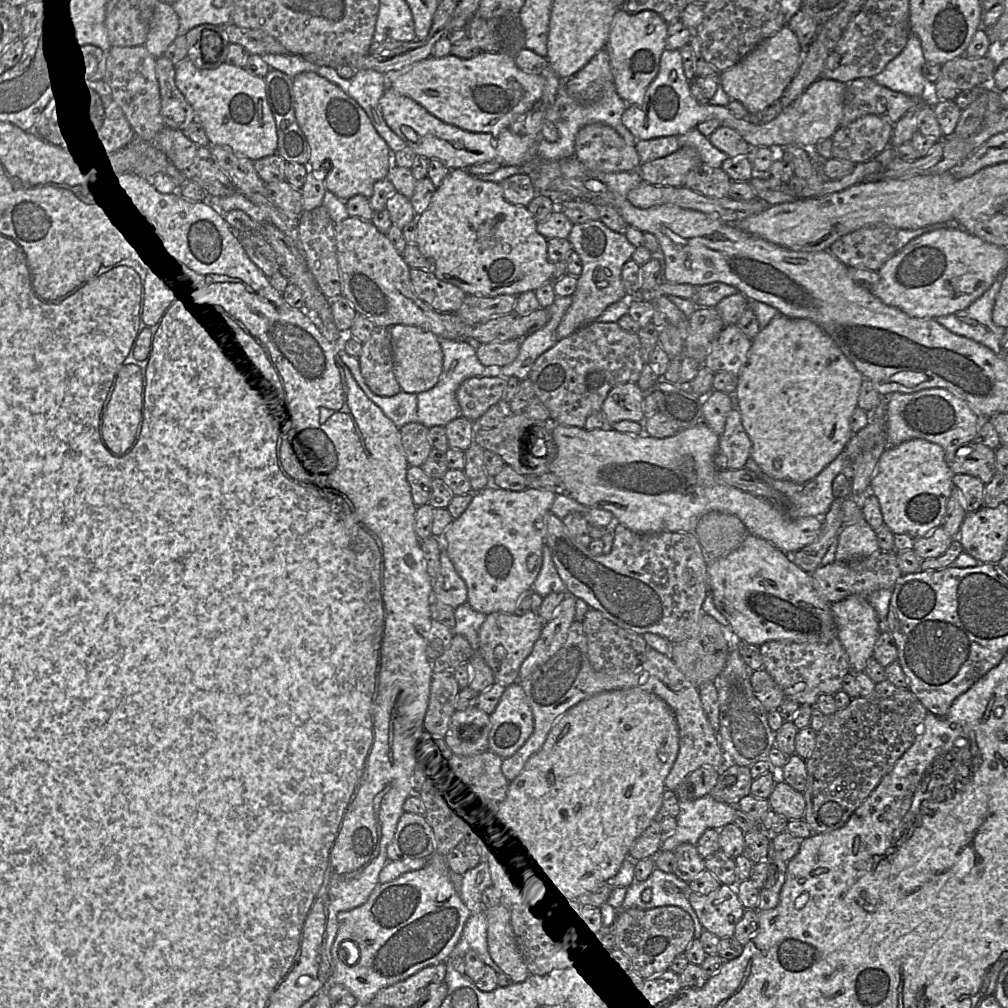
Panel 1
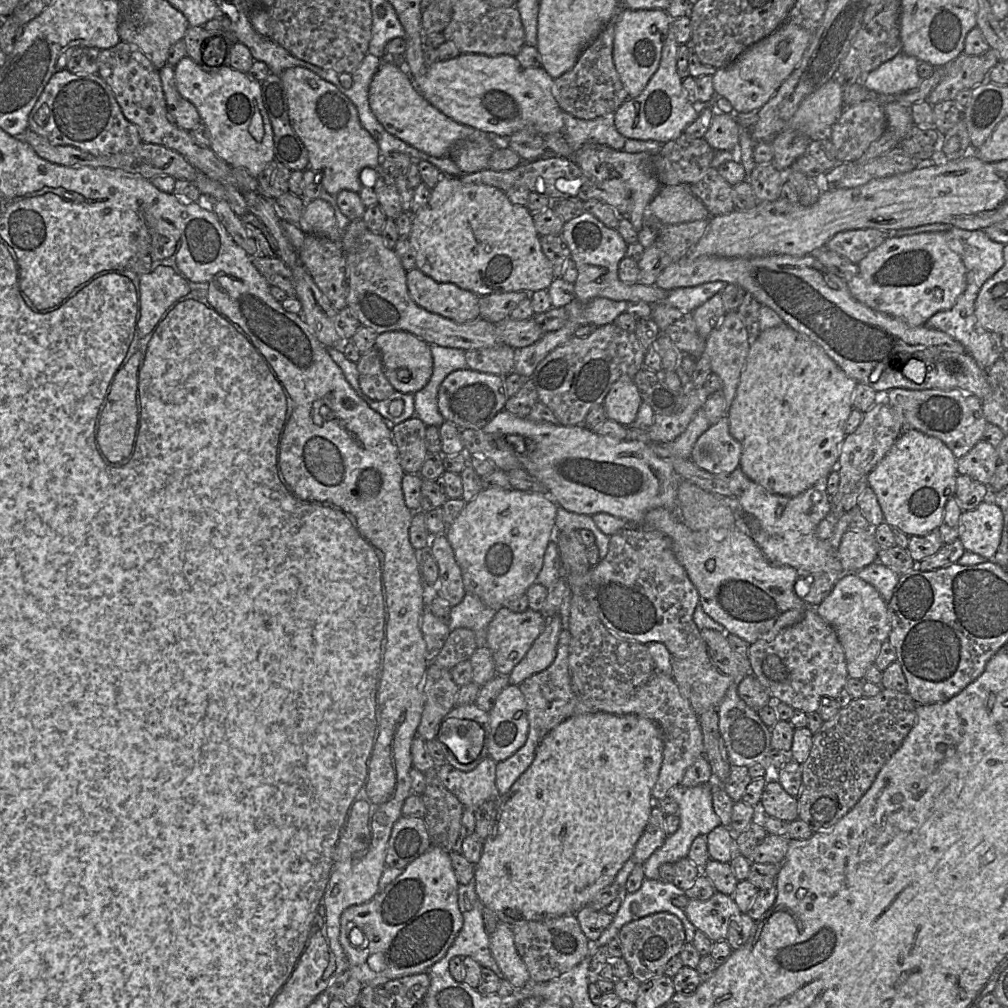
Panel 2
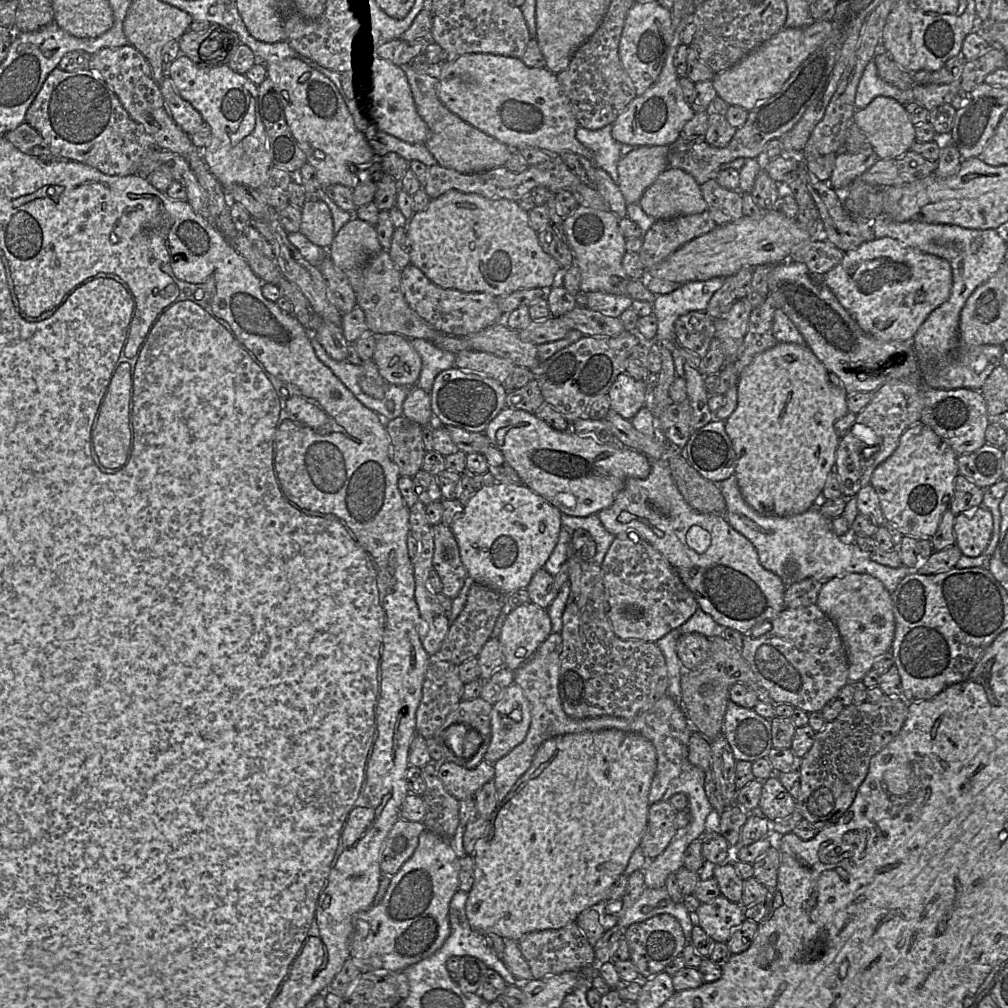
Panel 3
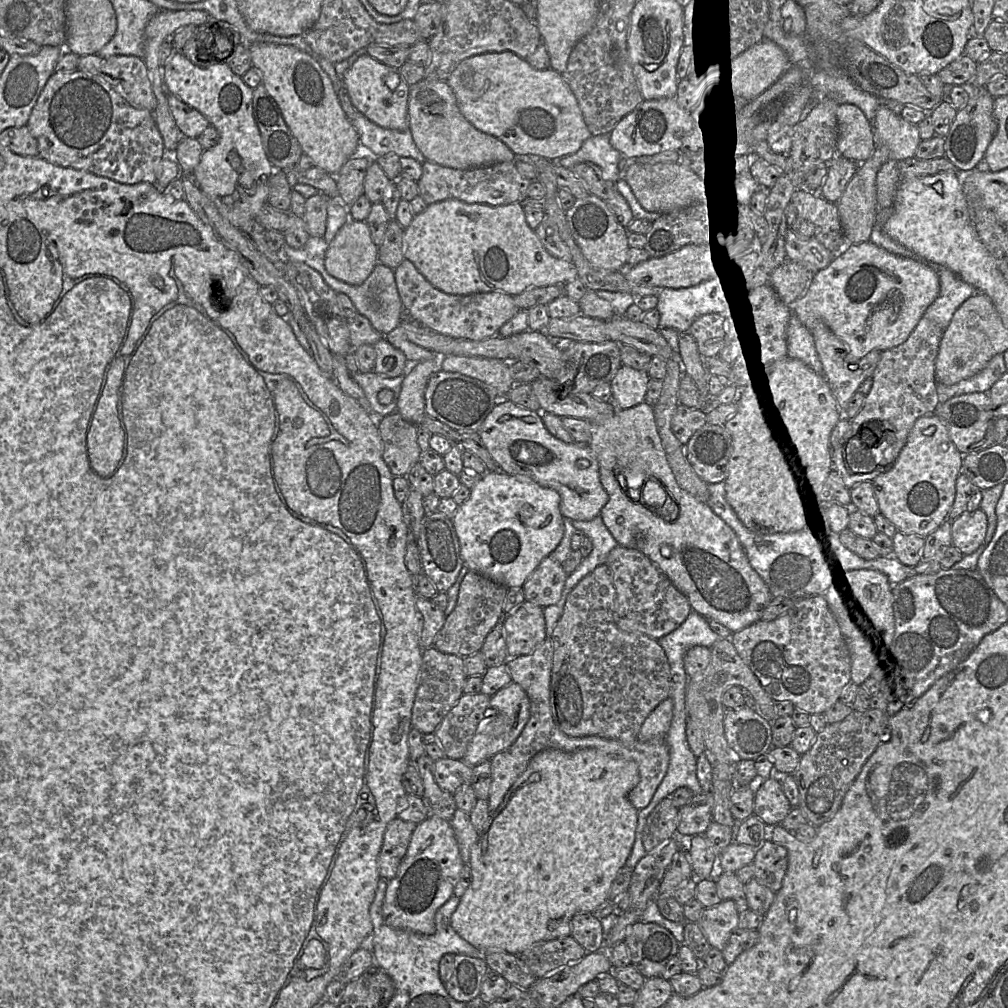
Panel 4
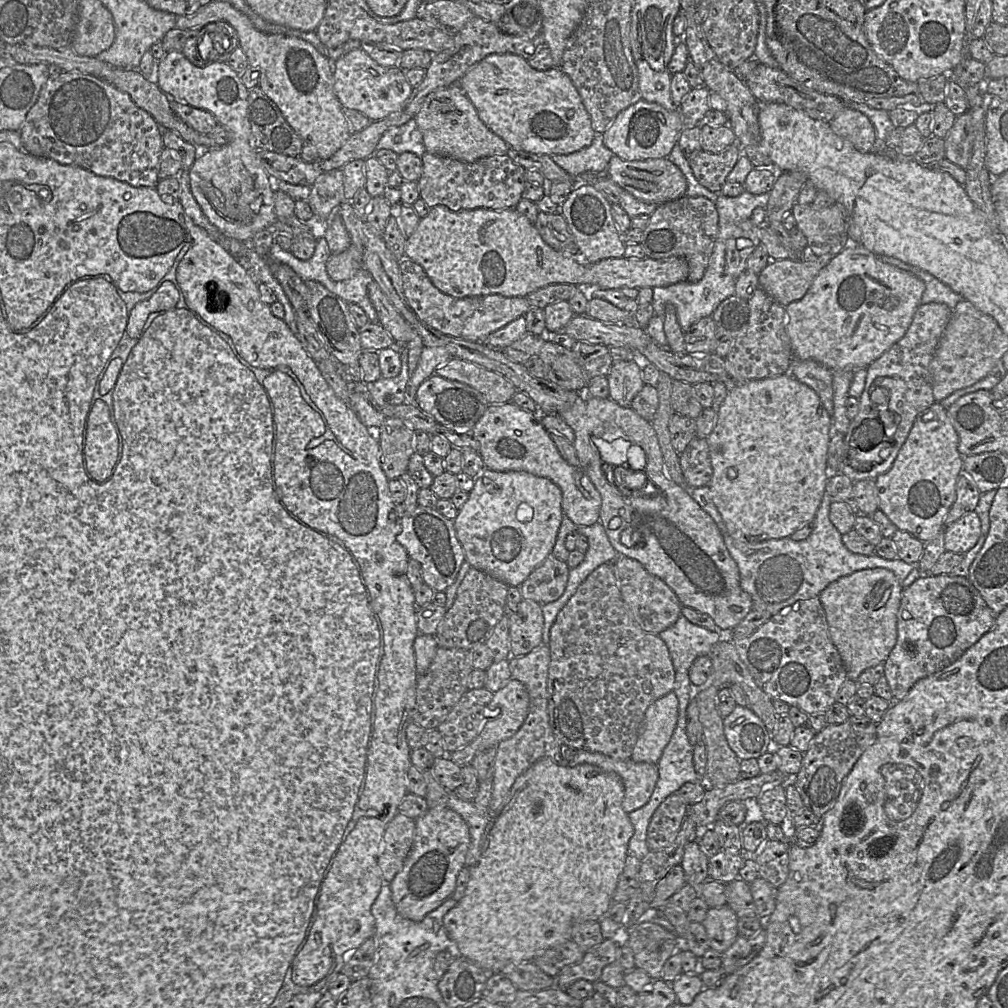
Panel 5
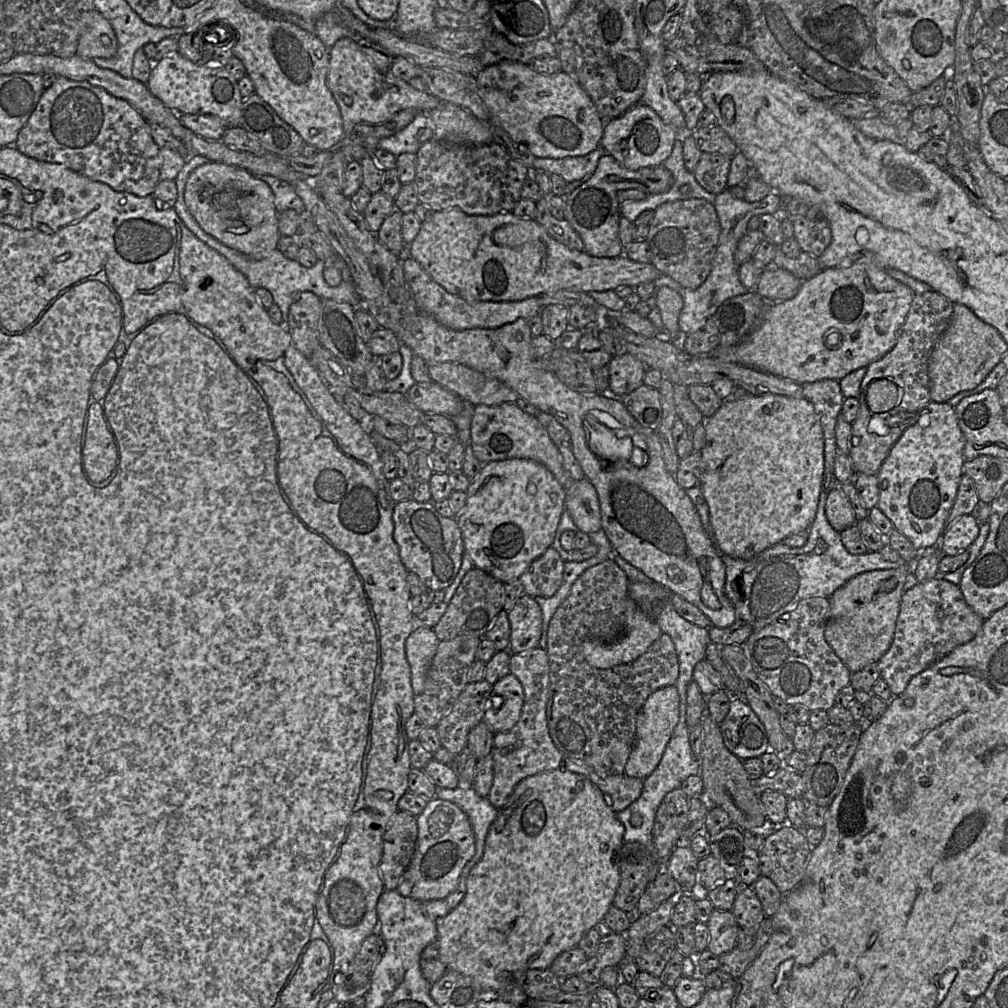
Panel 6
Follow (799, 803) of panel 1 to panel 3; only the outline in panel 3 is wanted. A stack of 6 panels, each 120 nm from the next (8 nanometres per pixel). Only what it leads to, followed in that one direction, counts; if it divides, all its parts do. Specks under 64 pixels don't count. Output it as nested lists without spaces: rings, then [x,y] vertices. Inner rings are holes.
[[[777,774],[763,781],[757,812],[773,823],[787,818],[794,811],[796,811],[796,801],[782,785]]]

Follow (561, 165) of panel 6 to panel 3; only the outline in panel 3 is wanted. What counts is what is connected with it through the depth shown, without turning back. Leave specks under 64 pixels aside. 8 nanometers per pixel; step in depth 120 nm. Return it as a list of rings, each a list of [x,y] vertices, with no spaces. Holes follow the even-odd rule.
[[[613,123],[598,130],[588,130],[582,126],[576,129],[576,138],[580,143],[593,153],[592,161],[596,167],[605,170],[612,180],[618,184],[618,163],[621,156],[623,144],[613,139],[611,129]]]

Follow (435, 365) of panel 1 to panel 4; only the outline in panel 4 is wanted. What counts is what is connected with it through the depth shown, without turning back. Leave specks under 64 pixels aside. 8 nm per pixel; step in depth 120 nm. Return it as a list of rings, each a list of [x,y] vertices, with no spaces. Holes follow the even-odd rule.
[[[385,337],[380,339],[374,345],[375,350],[375,366],[374,370],[377,374],[387,377],[397,377],[404,373],[409,373],[407,368],[409,361],[405,354],[390,344]]]

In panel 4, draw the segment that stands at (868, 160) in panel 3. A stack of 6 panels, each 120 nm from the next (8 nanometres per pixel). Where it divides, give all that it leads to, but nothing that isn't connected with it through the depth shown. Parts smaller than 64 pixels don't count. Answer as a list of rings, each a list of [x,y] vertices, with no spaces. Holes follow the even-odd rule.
[[[836,156],[828,164],[828,173],[820,187],[819,195],[830,203],[836,203],[859,167],[857,162]]]

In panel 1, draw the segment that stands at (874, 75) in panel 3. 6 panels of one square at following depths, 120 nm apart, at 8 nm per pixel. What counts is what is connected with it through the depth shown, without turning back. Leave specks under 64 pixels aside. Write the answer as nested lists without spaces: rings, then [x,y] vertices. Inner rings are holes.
[[[910,33],[904,49],[873,79],[890,90],[915,98],[926,98],[930,96],[932,84],[922,73],[925,63],[920,39]]]

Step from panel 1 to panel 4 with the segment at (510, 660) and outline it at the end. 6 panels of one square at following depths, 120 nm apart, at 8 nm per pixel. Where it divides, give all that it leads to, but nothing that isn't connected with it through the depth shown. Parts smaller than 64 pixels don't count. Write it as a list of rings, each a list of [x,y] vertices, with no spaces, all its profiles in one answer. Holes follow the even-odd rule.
[[[524,601],[503,621],[508,658],[530,654],[546,638],[544,609]]]

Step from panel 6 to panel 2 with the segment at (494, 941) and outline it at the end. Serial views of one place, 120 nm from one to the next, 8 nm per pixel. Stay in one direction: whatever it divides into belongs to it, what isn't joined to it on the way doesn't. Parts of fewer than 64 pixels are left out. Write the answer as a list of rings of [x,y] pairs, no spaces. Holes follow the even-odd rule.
[[[605,712],[574,715],[553,728],[540,742],[527,770],[513,783],[507,793],[496,800],[495,819],[483,842],[479,861],[474,868],[475,891],[484,907],[494,911],[508,925],[521,920],[541,921],[567,914],[576,914],[604,887],[612,884],[624,863],[632,859],[634,847],[644,832],[655,801],[652,790],[663,761],[664,741],[660,727],[647,718],[635,715],[615,715]]]

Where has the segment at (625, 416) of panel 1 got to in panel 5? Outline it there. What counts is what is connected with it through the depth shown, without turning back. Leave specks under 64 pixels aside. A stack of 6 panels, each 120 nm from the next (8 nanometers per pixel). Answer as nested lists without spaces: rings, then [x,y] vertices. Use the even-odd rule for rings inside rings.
[[[642,361],[614,362],[607,375],[609,398],[617,404],[628,407],[643,388]]]

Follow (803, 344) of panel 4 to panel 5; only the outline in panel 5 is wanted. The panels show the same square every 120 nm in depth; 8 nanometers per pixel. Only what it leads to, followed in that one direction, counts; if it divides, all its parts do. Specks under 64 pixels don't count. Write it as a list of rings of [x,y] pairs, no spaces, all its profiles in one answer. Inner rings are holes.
[[[794,359],[789,374],[817,393],[833,420],[833,372],[816,361]]]

